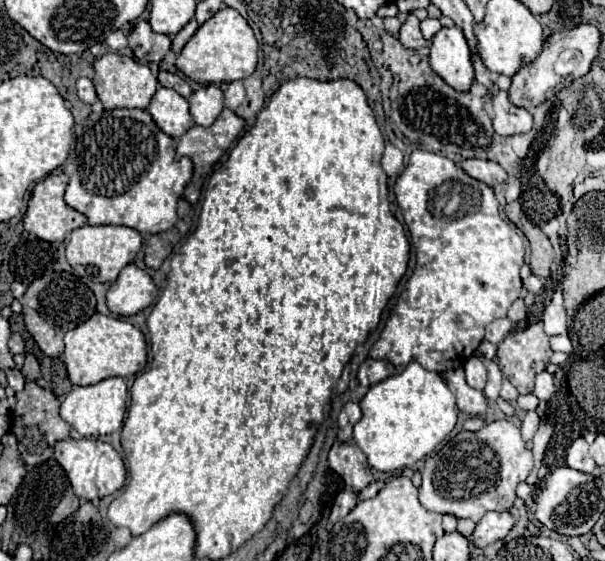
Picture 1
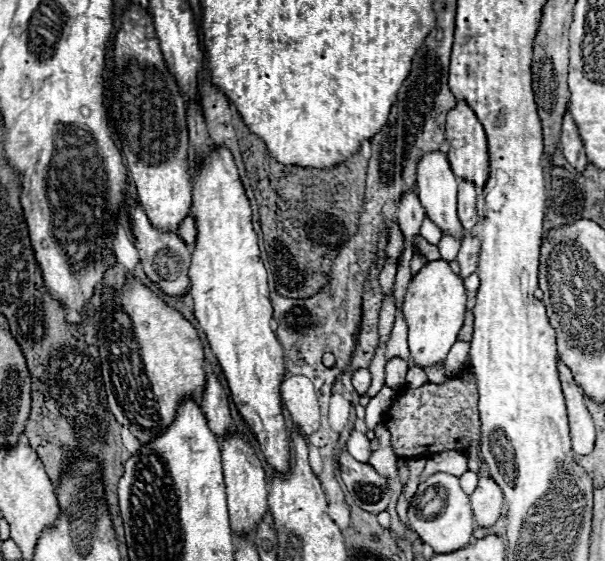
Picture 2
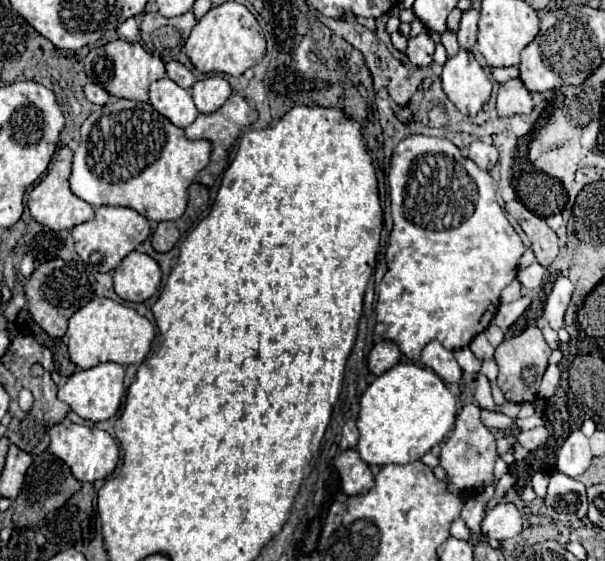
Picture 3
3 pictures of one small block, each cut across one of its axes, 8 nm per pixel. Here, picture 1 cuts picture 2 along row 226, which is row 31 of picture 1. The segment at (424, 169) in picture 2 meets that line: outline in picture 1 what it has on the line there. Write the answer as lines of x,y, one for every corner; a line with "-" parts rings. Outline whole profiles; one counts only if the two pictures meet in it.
458,26
442,28
430,44
432,70
454,90
468,92
474,82
472,50

